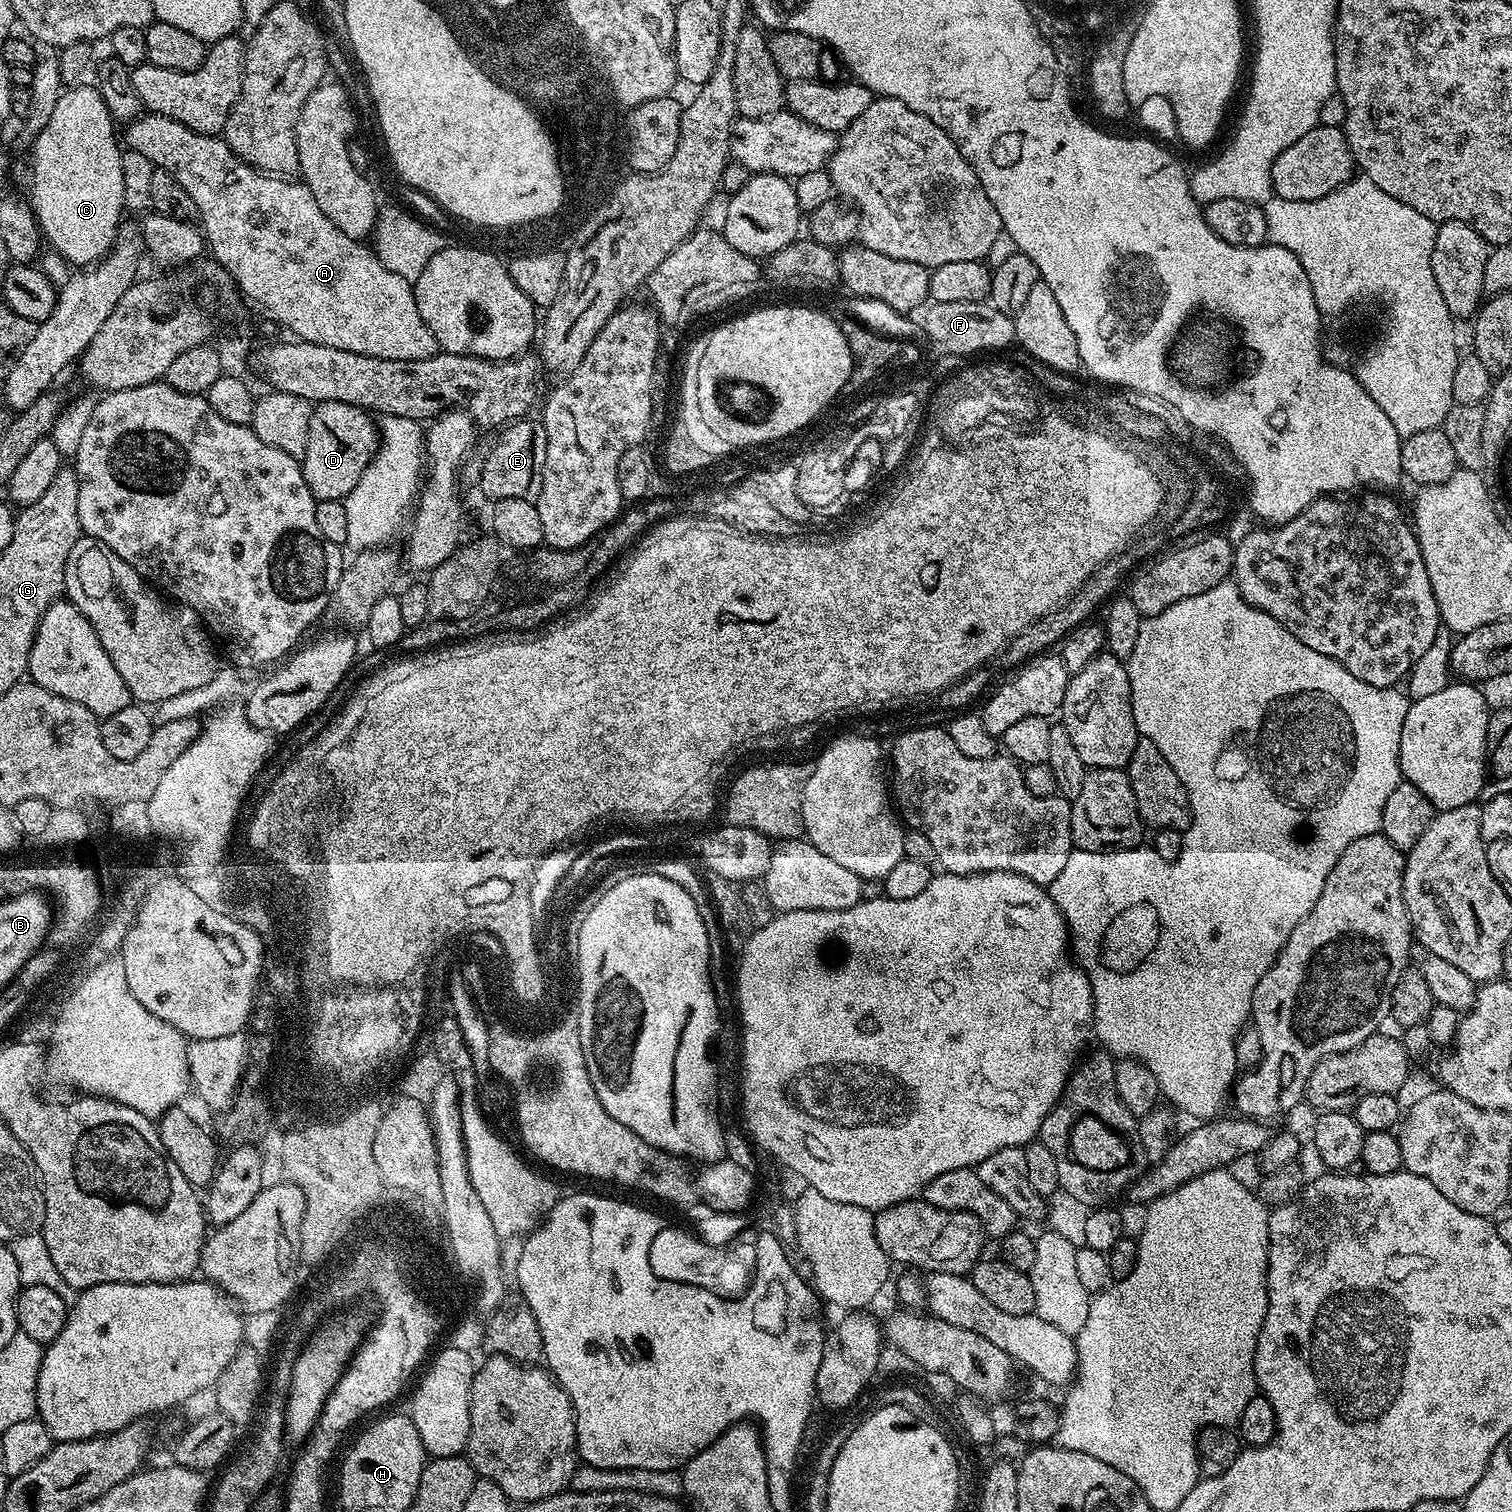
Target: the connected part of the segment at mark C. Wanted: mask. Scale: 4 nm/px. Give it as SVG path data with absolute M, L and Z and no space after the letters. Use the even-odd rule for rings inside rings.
M72 86L60 93L58 102L54 106L54 114L50 114L50 122L46 122L46 126L42 130L42 134L38 134L35 140L31 141L32 148L32 196L30 195L30 203L36 220L40 223L40 230L45 241L48 240L53 249L58 251L68 260L72 266L89 266L101 261L112 249L115 242L115 236L118 234L122 217L125 215L124 207L124 186L122 184L122 144L118 139L118 132L115 132L114 121L112 115L108 112L108 107L100 92L94 86L88 88L80 88L84 86Z

